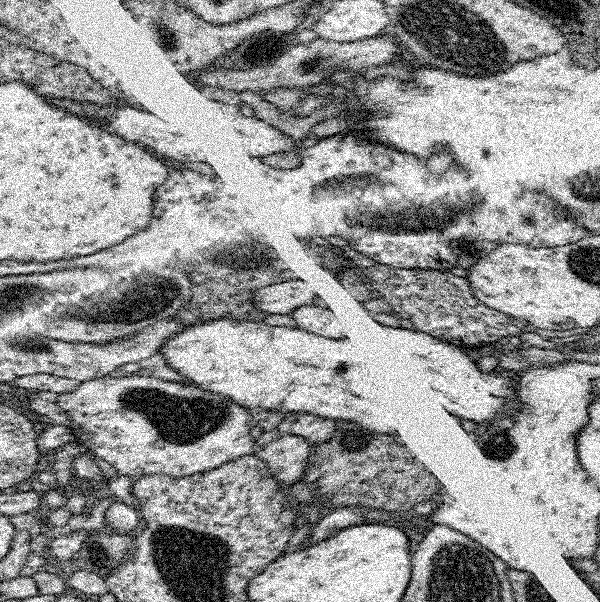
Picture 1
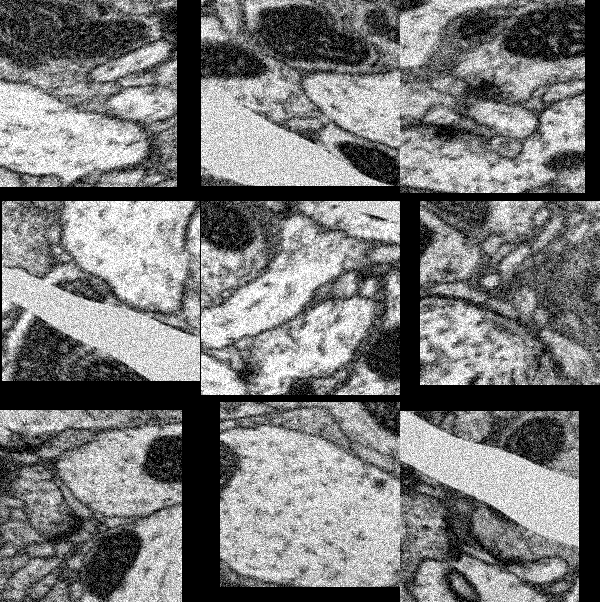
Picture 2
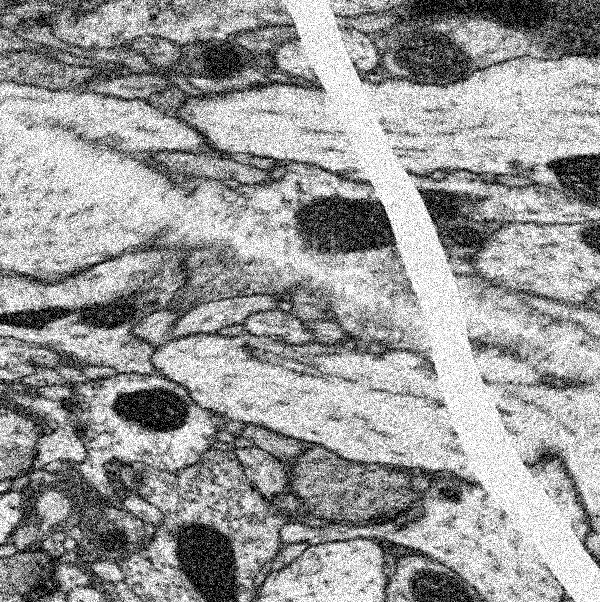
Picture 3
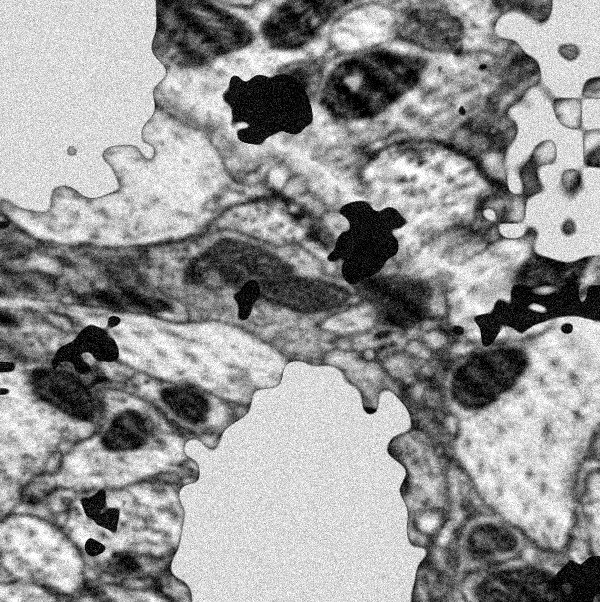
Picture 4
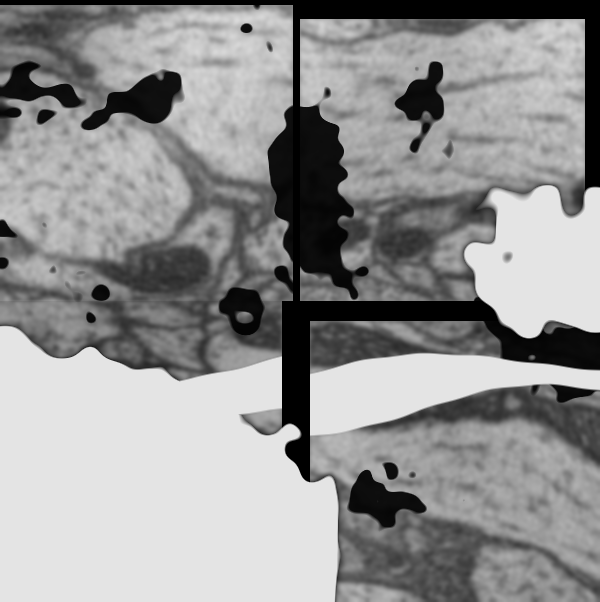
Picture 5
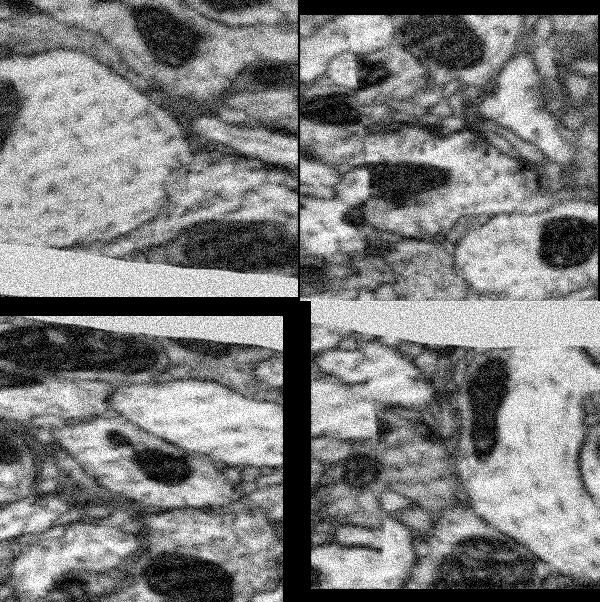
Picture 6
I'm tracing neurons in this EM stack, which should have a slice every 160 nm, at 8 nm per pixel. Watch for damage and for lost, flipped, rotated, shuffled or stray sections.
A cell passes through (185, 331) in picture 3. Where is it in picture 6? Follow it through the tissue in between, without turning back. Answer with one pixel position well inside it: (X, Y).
(322, 335)

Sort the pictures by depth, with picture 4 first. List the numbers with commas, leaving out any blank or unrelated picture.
4, 2, 6, 1, 3, 5

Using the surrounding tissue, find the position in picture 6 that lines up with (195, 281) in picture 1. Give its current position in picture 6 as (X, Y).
(176, 349)

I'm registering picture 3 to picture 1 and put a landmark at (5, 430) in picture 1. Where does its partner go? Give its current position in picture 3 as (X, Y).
(16, 428)

